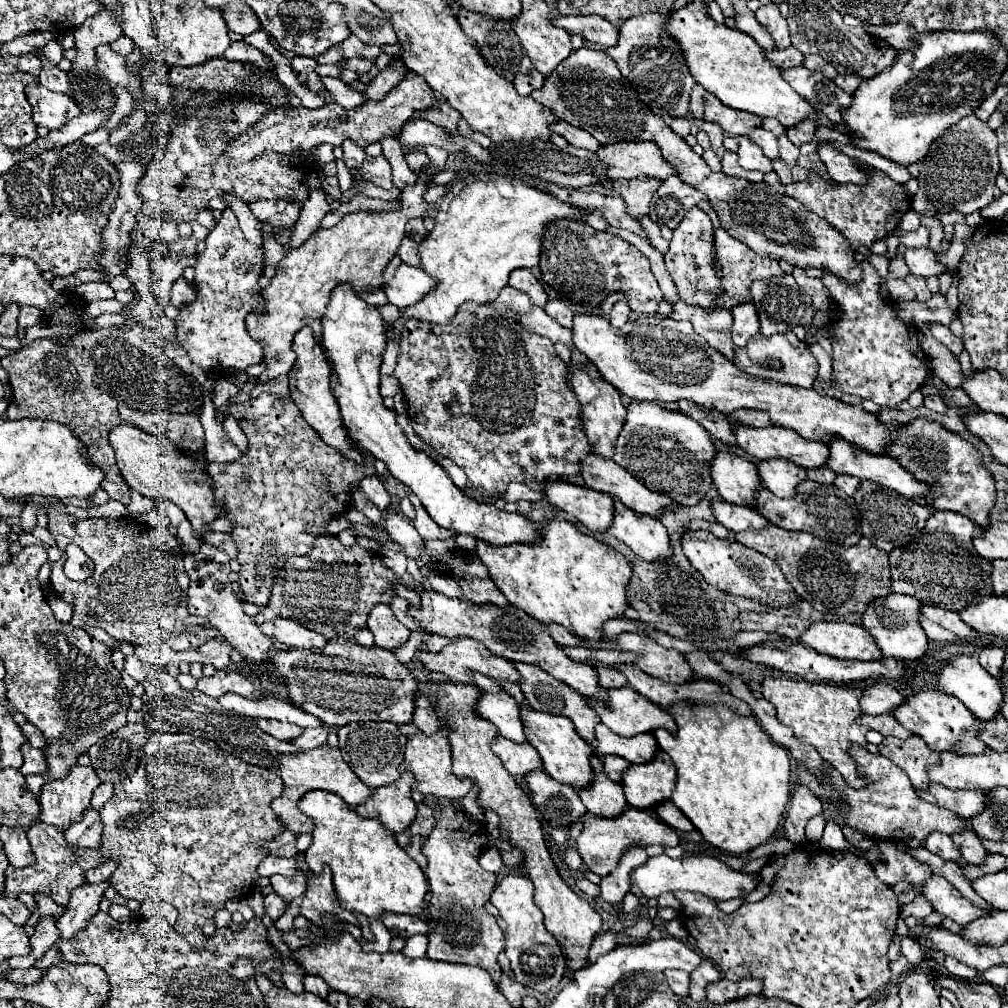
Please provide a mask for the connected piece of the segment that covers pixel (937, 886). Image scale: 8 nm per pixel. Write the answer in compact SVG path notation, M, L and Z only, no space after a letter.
M933 875L923 885L921 893L925 895L925 899L933 905L933 909L937 913L953 919L957 925L967 925L985 915L985 911L981 907L977 907L971 901L967 901L965 897L961 897L961 893L951 883L947 883L945 879L939 879L937 875Z

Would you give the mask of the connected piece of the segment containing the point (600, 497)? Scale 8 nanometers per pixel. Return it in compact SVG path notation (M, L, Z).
M551 481L545 485L547 499L553 507L577 517L589 531L603 533L613 523L613 497L589 487Z

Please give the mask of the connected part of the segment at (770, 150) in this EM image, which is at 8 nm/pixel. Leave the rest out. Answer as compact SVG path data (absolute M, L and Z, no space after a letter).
M757 127L757 129L753 129L749 135L747 135L751 141L755 141L761 149L763 149L763 153L765 153L765 157L767 159L781 159L781 155L779 155L779 145L777 145L777 137L771 133L771 131L767 131L767 129L763 129L763 127Z

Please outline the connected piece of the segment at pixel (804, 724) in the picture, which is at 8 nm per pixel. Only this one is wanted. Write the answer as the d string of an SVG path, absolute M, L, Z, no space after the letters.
M767 677L763 681L761 693L777 709L777 719L783 725L793 727L797 739L803 739L805 743L813 745L819 751L819 755L841 773L841 777L845 779L849 787L861 789L869 783L867 779L859 775L857 765L853 757L849 755L851 745L859 745L859 747L867 745L865 741L867 727L857 723L857 717L861 715L861 707L859 707L861 689L859 687Z

